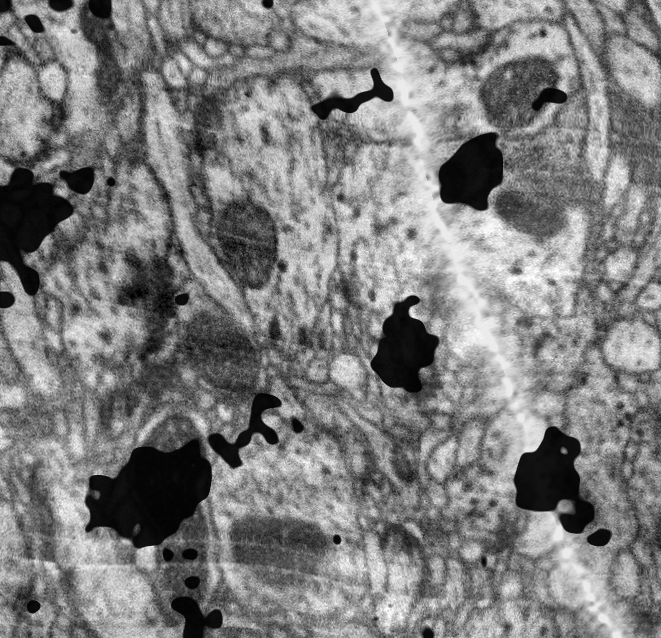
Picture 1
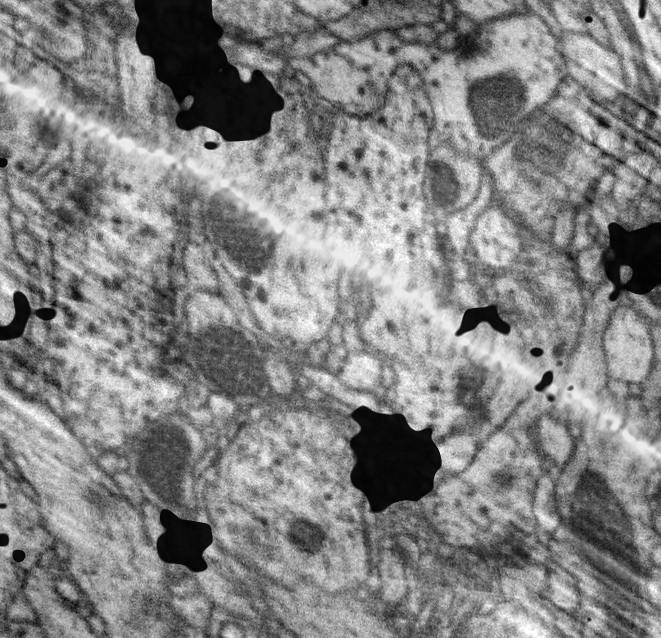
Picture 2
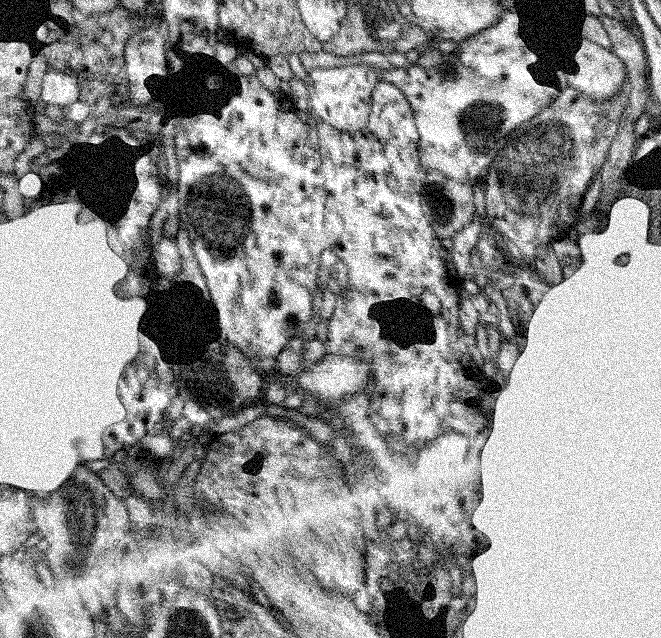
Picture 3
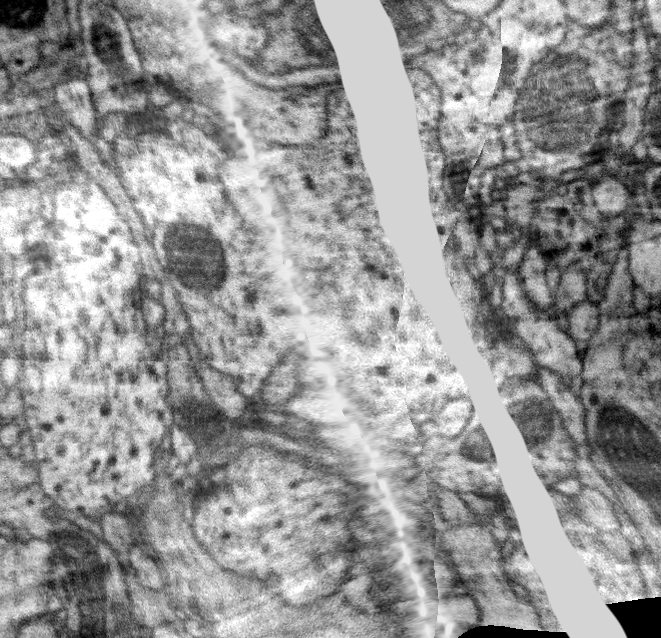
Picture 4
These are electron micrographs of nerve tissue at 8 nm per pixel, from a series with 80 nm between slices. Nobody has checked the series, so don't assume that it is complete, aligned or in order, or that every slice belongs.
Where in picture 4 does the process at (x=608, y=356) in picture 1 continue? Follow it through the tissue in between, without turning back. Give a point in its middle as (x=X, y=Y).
(x=656, y=249)

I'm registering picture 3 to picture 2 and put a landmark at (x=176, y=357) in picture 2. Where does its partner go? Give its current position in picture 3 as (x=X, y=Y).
(x=154, y=364)

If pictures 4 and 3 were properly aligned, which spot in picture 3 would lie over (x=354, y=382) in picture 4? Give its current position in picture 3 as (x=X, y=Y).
(x=371, y=363)

